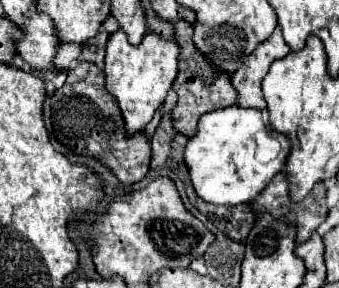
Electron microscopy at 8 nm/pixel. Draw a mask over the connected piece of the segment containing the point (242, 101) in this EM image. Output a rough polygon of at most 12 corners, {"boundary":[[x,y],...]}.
{"boundary":[[276,31],[232,75],[238,107],[266,109],[262,79],[290,53]]}

